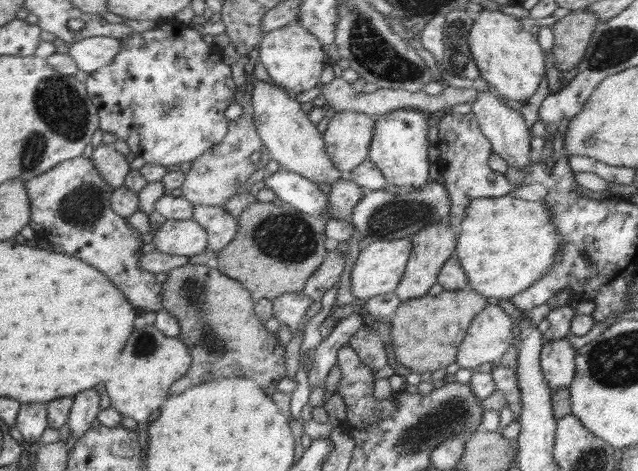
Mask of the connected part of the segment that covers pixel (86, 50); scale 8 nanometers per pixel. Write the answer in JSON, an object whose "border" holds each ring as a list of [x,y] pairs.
{"border":[[[91,36],[72,43],[68,55],[76,61],[78,69],[83,73],[94,72],[98,68],[110,64],[122,48],[122,39],[110,36]]]}

